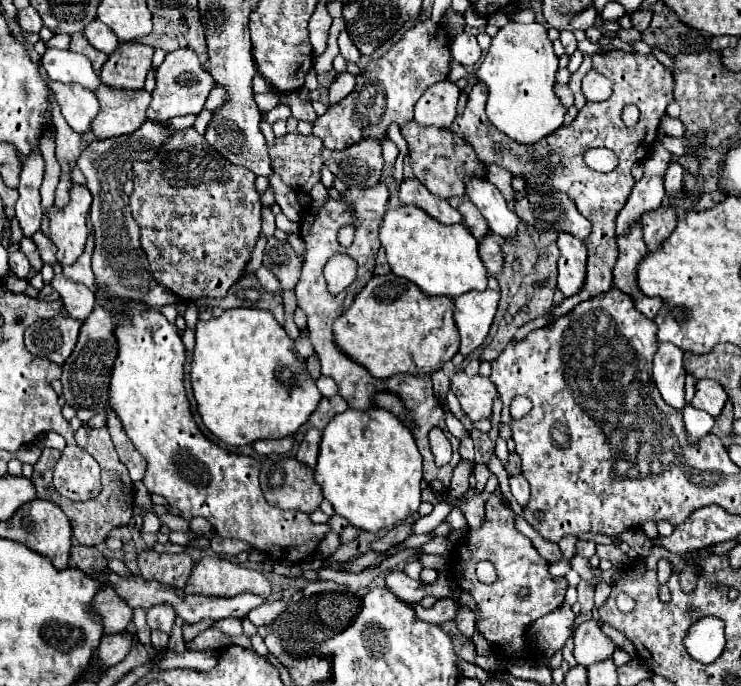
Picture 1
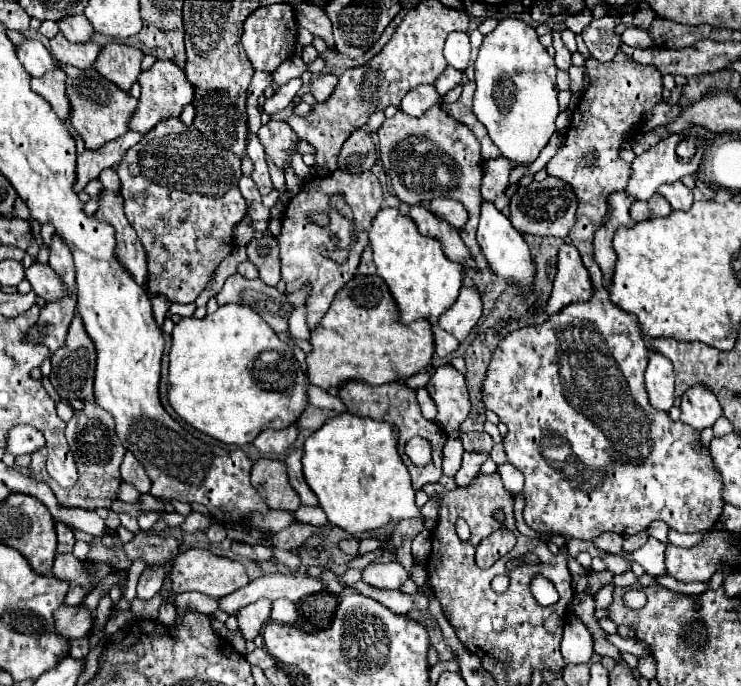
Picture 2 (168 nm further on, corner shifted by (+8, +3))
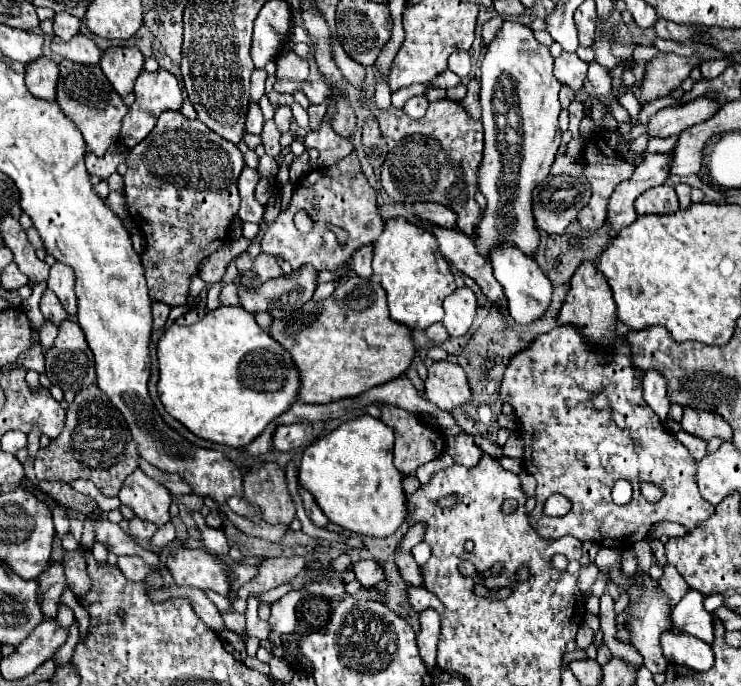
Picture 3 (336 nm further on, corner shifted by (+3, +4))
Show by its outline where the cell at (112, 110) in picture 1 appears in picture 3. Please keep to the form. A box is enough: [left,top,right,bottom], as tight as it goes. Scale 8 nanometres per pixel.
[57,60,129,156]

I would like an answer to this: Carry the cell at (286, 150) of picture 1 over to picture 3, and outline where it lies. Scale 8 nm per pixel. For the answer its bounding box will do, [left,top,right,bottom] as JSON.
[261,120,283,158]

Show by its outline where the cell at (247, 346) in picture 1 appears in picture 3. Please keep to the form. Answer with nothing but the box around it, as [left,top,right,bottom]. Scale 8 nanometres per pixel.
[157,306,301,448]

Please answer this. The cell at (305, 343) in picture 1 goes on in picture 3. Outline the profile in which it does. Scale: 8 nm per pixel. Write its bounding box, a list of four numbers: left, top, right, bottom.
[313,281,336,302]

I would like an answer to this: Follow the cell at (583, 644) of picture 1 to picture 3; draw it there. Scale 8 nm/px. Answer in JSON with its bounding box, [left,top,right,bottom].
[661,632,713,670]

